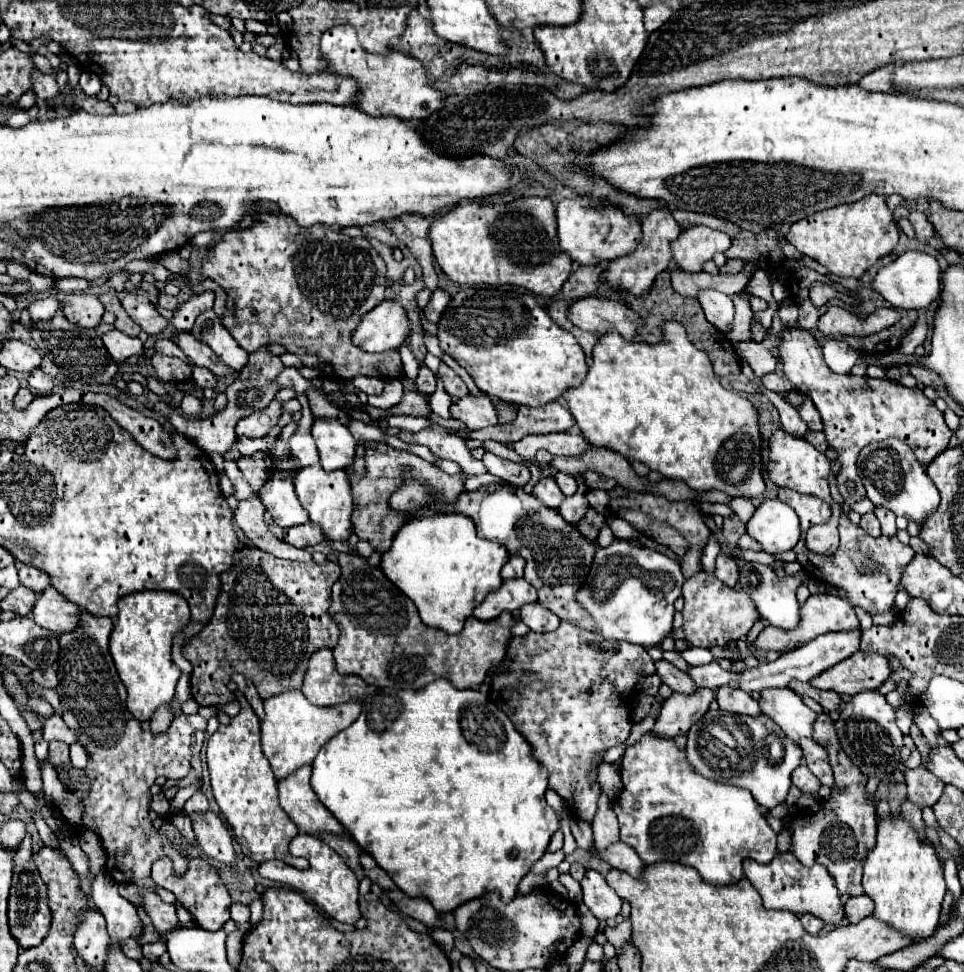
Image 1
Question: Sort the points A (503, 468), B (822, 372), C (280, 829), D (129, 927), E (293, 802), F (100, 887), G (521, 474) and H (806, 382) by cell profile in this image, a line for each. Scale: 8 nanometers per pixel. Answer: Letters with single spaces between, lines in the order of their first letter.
A G
B H
C
D F
E

